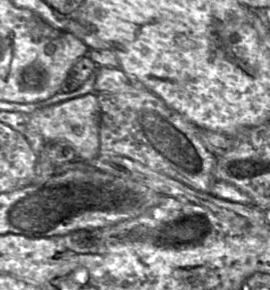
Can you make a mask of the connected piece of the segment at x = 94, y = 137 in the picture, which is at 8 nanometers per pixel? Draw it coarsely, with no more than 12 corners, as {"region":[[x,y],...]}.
{"region":[[96,93],[37,109],[45,142],[69,142],[77,159],[100,154]]}

